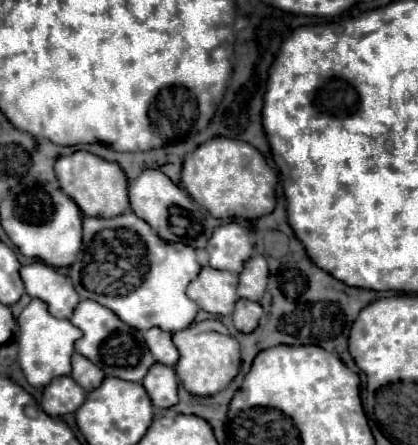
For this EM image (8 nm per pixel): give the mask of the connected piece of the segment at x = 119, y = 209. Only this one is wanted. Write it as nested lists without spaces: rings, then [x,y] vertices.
[[[75,151],[73,155],[57,159],[55,173],[57,173],[61,189],[79,205],[83,215],[115,217],[129,209],[127,177],[125,177],[123,169],[113,161],[105,161],[89,151]]]

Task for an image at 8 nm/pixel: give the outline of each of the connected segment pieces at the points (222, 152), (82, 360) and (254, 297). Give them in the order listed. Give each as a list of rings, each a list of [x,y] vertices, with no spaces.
[[[213,137],[207,143],[199,145],[185,157],[181,183],[189,191],[189,195],[199,201],[199,205],[203,205],[213,217],[223,221],[253,221],[275,209],[277,173],[267,165],[265,157],[245,141]]]
[[[75,353],[73,355],[73,373],[71,377],[75,377],[75,381],[85,389],[85,391],[93,391],[101,385],[101,381],[105,379],[105,373],[91,361],[87,361],[87,357]]]
[[[255,255],[251,261],[247,261],[247,269],[239,275],[239,297],[249,301],[261,301],[267,289],[267,277],[267,259],[263,255]]]

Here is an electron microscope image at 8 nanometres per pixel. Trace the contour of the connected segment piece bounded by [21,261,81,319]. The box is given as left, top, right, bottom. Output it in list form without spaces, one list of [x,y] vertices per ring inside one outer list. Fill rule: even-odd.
[[[35,261],[21,267],[21,277],[25,289],[31,297],[43,299],[49,305],[49,313],[59,319],[69,319],[81,301],[69,277],[57,273],[53,267]]]

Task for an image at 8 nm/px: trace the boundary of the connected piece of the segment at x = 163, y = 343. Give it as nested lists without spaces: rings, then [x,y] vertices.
[[[153,327],[153,329],[145,331],[145,341],[147,341],[147,347],[151,349],[151,353],[155,353],[155,361],[159,361],[163,365],[171,365],[171,367],[177,365],[179,351],[171,339],[171,333],[167,333],[159,327]]]

